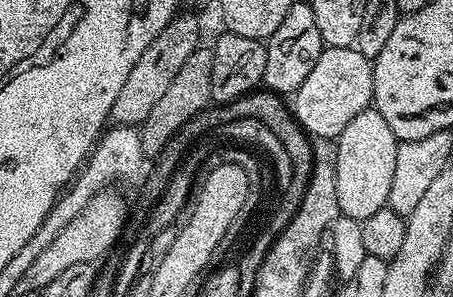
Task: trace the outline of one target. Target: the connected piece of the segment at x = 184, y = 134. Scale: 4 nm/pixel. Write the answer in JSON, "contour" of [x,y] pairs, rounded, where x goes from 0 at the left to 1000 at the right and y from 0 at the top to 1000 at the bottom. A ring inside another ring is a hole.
{"contour":[[[565,296],[550,316],[536,316],[530,330],[517,330],[514,340],[499,350],[477,354],[472,364],[459,364],[446,384],[437,384],[433,397],[422,397],[386,448],[382,461],[364,485],[364,498],[355,498],[355,512],[340,522],[342,545],[322,576],[325,603],[316,613],[316,630],[307,640],[307,670],[294,680],[280,724],[278,758],[313,764],[322,751],[331,717],[342,704],[344,680],[358,667],[369,643],[369,620],[377,609],[377,589],[395,569],[400,549],[406,542],[413,502],[437,471],[446,451],[464,455],[477,434],[506,414],[517,414],[532,401],[558,401],[578,411],[611,471],[620,478],[629,512],[636,515],[638,539],[645,559],[645,593],[638,606],[636,640],[625,650],[623,663],[614,670],[611,687],[625,697],[625,721],[607,707],[616,734],[634,734],[634,721],[651,721],[656,700],[664,700],[664,673],[678,643],[682,620],[682,593],[691,579],[691,468],[684,451],[671,438],[669,421],[651,401],[651,374],[640,354],[629,347],[627,320],[609,316],[603,303],[587,296]]]}

